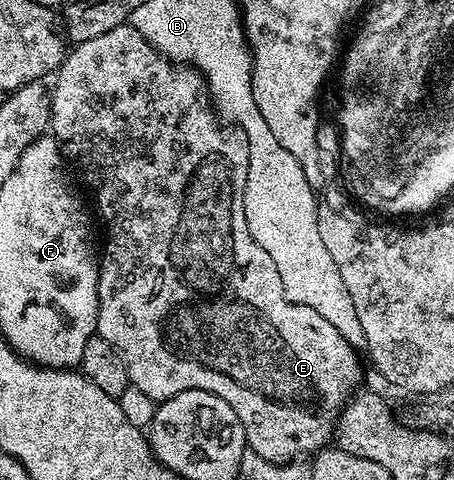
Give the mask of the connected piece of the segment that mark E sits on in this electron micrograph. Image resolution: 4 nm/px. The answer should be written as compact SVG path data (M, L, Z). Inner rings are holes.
M129 23L113 27L113 31L105 31L105 35L78 42L54 74L55 86L52 84L49 89L50 132L58 141L64 158L83 172L83 181L96 193L99 213L107 224L107 238L104 241L102 238L99 257L99 310L95 331L98 337L105 339L105 343L113 343L113 347L117 347L121 359L125 359L131 384L137 387L137 391L145 391L145 395L156 403L181 395L181 391L209 391L233 407L233 415L243 427L245 445L250 452L273 463L290 463L300 460L304 456L302 453L314 455L332 444L339 414L356 392L355 381L362 379L363 365L359 362L360 354L341 335L341 331L329 323L329 319L317 315L313 307L293 303L285 295L277 263L273 263L265 247L255 242L245 219L243 192L249 175L249 139L237 127L228 128L228 133L222 129L224 126L213 112L204 86L194 79L182 64L157 52L145 35Z

